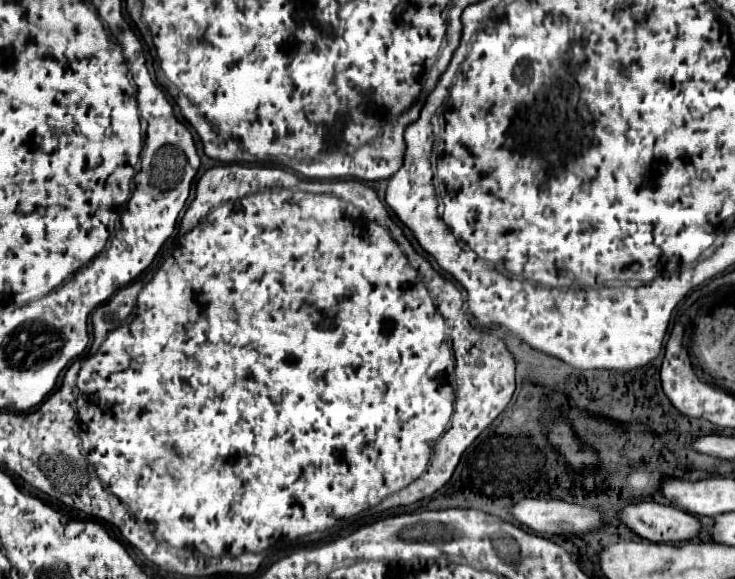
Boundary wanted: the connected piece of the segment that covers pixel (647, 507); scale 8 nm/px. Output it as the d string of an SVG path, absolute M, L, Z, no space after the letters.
M637 502L617 514L619 522L649 542L677 544L691 540L699 532L699 520L673 506Z

